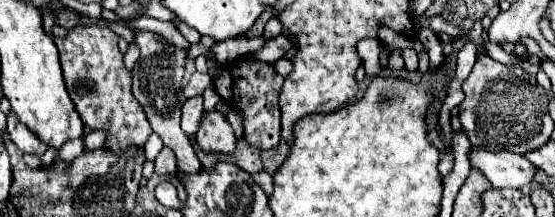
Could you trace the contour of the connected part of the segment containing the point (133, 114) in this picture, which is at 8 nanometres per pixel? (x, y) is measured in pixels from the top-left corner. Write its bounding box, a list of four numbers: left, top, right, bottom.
[54,25,152,153]

